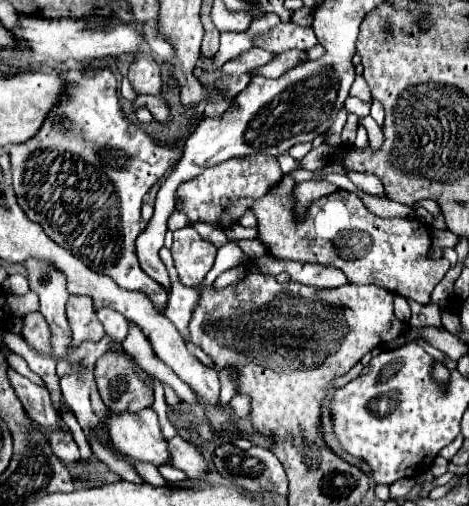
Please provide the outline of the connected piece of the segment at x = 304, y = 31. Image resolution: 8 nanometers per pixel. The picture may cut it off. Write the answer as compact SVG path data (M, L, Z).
M289 22L289 24L277 24L273 30L255 38L253 42L255 42L255 46L259 46L263 50L269 50L273 54L281 54L291 48L309 50L311 46L317 44L317 38L313 36L311 28Z

